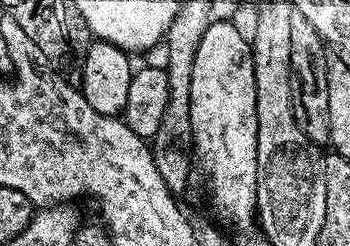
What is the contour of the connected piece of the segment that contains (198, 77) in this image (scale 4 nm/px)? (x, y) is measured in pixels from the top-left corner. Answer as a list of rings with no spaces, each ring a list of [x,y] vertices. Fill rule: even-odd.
[[[234,20],[212,21],[201,37],[193,59],[192,87],[189,90],[189,119],[192,121],[193,153],[203,164],[208,177],[211,201],[215,209],[227,221],[239,229],[253,225],[257,199],[257,79],[253,71],[253,55],[248,34],[243,34]]]

